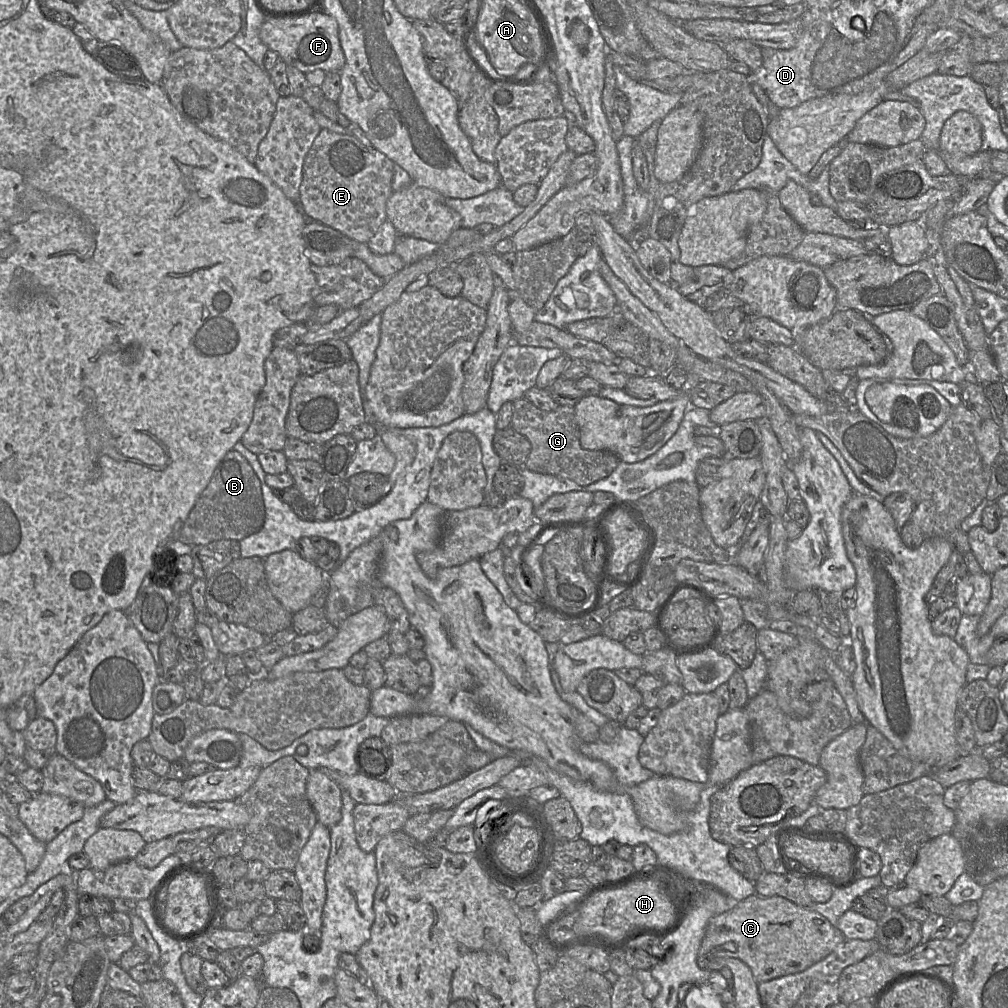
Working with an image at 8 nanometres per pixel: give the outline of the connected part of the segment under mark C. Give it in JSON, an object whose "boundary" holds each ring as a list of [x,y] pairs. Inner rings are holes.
{"boundary":[[[756,893],[752,896],[747,897],[739,902],[733,902],[733,907],[728,911],[716,915],[710,919],[704,937],[701,941],[701,945],[697,955],[697,965],[699,968],[705,970],[710,969],[710,964],[721,958],[737,958],[745,963],[751,970],[754,979],[757,983],[766,982],[775,978],[783,977],[790,974],[795,974],[806,970],[817,962],[823,960],[830,953],[832,953],[840,944],[842,944],[846,938],[843,933],[834,925],[832,925],[824,916],[821,914],[807,908],[803,908],[783,897],[773,896],[773,897],[762,897]]]}

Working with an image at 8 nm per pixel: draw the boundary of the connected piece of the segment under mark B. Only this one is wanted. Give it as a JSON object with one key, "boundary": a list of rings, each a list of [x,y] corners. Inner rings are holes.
{"boundary":[[[232,449],[216,466],[208,485],[190,510],[180,536],[188,538],[192,545],[206,545],[221,539],[240,541],[257,533],[265,520],[261,482],[246,458]]]}

